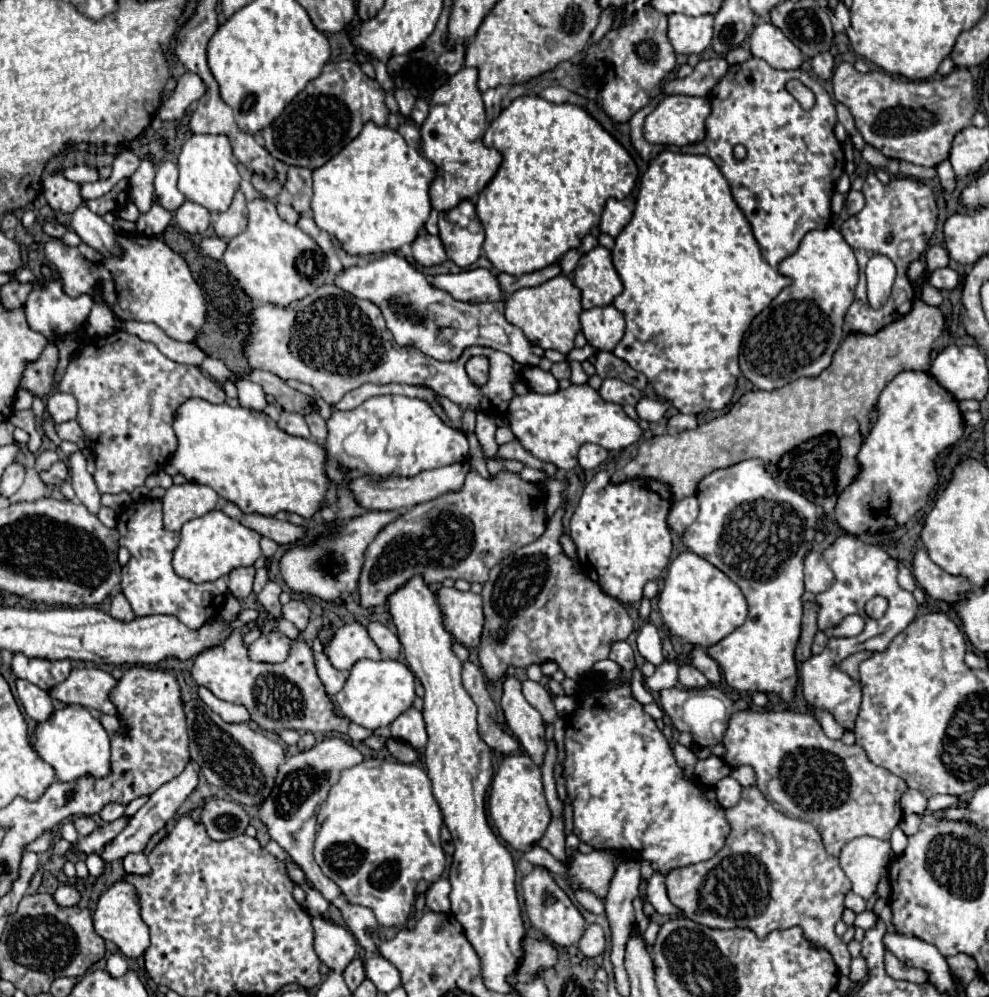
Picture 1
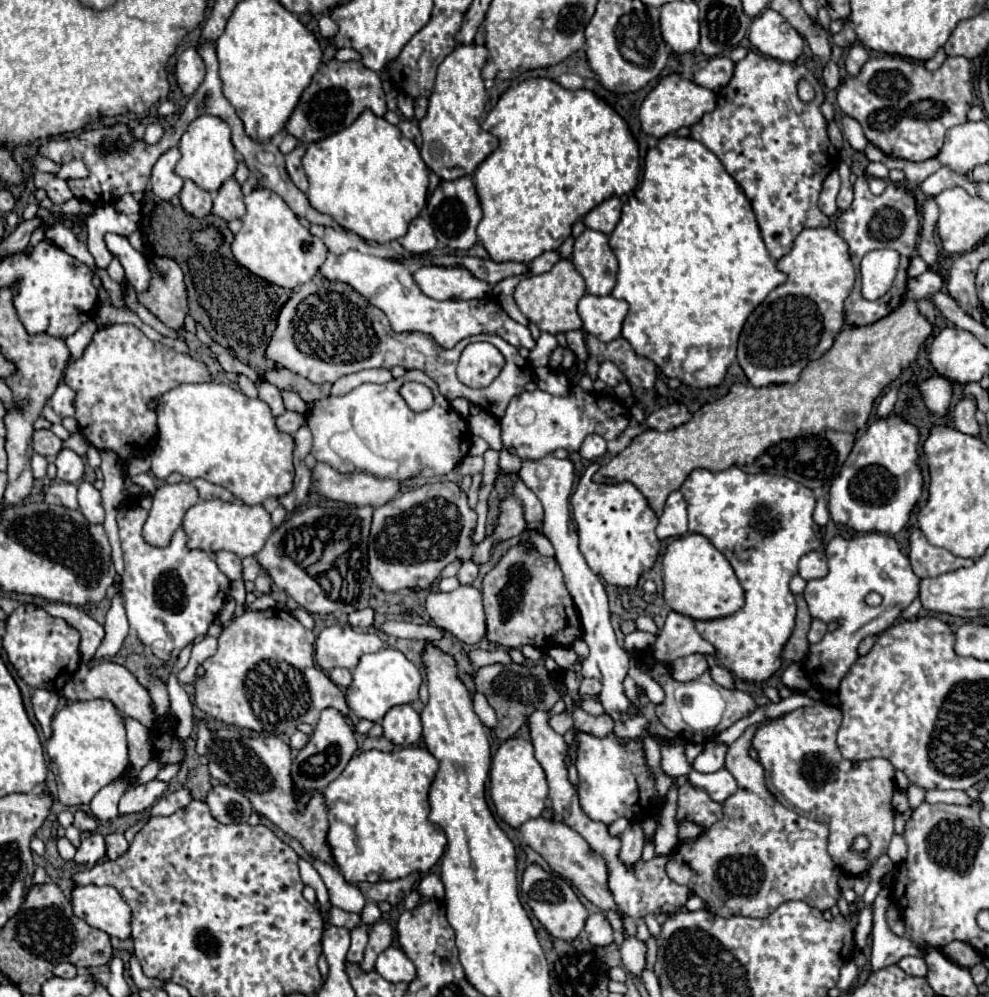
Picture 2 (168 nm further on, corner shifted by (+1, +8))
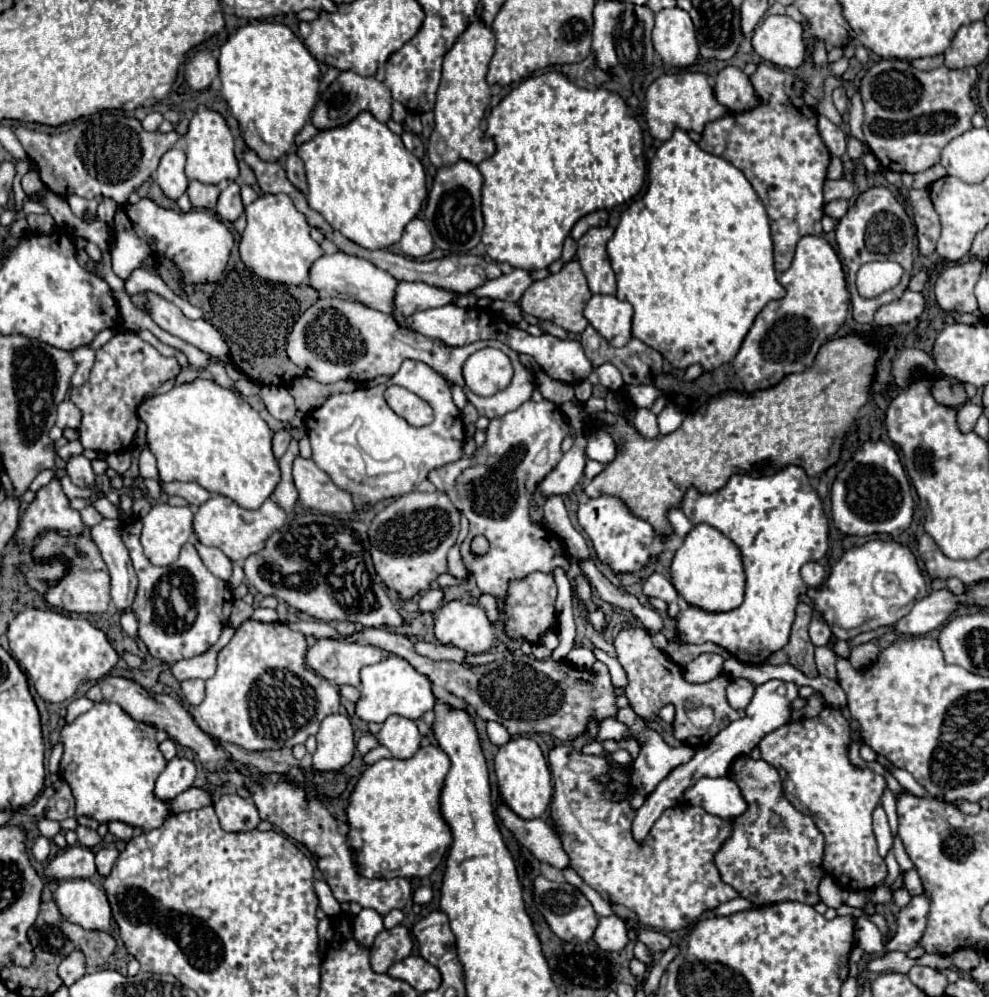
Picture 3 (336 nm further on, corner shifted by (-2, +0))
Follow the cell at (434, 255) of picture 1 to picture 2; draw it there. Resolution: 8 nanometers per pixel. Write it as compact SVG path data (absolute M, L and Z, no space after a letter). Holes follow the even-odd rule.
M416 217L410 223L408 233L402 237L402 247L412 255L424 255L424 253L432 251L436 247L436 243L438 241L432 231L432 225L422 217Z

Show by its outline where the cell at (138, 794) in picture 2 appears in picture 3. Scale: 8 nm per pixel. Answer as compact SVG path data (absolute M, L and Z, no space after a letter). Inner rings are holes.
M173 757L155 783L155 795L159 799L175 799L189 789L195 781L195 763L185 757Z

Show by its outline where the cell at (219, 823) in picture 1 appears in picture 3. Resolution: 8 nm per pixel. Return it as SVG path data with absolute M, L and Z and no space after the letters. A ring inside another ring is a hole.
M221 795L213 807L225 831L251 831L261 821L255 803L239 795Z

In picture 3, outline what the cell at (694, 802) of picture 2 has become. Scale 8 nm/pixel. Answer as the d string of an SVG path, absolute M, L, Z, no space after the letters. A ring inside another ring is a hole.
M557 745L549 753L549 767L555 787L551 817L569 855L569 865L605 901L631 909L645 927L669 933L689 927L705 911L739 897L731 885L723 883L713 859L733 833L731 821L681 803L681 807L665 809L645 841L637 843L631 831L635 809L631 807L633 795L629 787L615 779L609 783L599 781L603 775L611 777L615 767L625 769L623 765L609 763L603 757L581 755L571 745ZM617 793L627 795L615 801Z

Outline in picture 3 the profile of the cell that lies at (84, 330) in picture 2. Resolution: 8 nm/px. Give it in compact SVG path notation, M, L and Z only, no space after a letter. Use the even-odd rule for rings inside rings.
M83 345L83 347L75 349L71 355L77 363L77 371L75 371L71 383L73 383L73 387L79 387L89 379L89 373L91 373L91 367L93 367L93 361L95 361L95 351L91 347Z

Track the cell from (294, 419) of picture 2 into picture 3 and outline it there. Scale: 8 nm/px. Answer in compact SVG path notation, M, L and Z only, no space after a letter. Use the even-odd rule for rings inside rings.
M277 431L277 433L273 435L273 455L275 455L277 461L279 461L279 459L283 457L283 453L287 451L289 441L291 441L291 435L289 435L287 431Z

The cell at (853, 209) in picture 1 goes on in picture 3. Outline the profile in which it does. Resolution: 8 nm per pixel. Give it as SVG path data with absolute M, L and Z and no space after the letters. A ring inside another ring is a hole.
M835 199L835 201L829 201L825 203L825 215L829 215L831 219L841 219L845 213L847 213L847 207L849 203L845 199Z

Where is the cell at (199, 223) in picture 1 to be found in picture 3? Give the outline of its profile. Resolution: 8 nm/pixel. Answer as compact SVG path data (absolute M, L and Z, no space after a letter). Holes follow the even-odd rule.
M189 181L189 199L195 209L215 209L215 203L219 199L219 187L207 185L199 181Z

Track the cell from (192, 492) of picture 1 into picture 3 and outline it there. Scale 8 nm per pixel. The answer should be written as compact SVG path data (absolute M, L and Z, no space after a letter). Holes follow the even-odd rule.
M155 503L151 511L141 517L141 545L145 557L157 565L165 567L175 563L181 547L189 541L193 529L191 507L171 507L167 503Z

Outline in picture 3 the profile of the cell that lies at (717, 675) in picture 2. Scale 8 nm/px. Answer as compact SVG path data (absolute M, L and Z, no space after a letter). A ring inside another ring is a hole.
M733 679L727 687L727 701L733 709L745 709L751 701L751 683L747 679Z

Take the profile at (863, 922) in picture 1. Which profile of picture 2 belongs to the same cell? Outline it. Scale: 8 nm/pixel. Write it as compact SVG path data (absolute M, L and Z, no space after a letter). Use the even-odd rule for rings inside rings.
M882 889L872 905L872 921L874 921L872 923L872 957L870 957L872 971L878 971L886 965L894 965L906 955L920 957L920 951L916 951L916 945L908 937L898 937L890 931L884 917L886 907L890 903L892 903L890 891Z

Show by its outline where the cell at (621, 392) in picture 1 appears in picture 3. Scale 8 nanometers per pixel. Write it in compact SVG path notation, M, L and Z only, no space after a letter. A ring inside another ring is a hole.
M603 363L603 365L599 365L595 371L597 371L597 375L599 375L599 383L601 383L603 387L607 387L609 391L617 393L617 391L623 387L623 377L621 377L621 373L619 373L619 369L617 369L615 365Z

